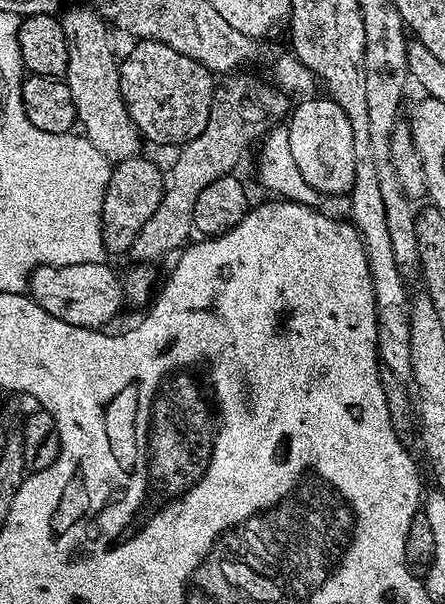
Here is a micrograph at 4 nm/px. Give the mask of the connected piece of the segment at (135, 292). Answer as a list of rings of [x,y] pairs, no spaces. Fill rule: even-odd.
[[[105,262],[39,266],[29,275],[27,293],[43,312],[79,328],[101,330],[121,310],[125,298],[133,306],[144,307],[154,297],[155,282],[148,265],[133,264],[125,274],[125,282]],[[146,301],[146,302],[145,302]],[[145,302],[145,303],[144,303]]]

